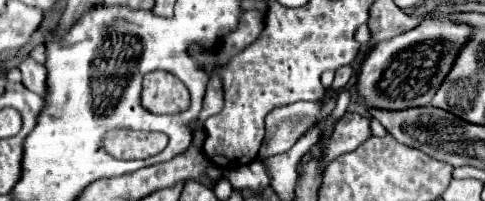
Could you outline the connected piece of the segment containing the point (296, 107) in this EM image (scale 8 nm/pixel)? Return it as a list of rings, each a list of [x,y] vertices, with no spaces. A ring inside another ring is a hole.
[[[360,68],[354,71],[354,75],[344,88],[336,94],[332,94],[330,100],[326,102],[326,106],[322,106],[322,108],[320,108],[322,102],[296,102],[296,104],[272,110],[266,118],[266,138],[262,142],[262,148],[260,148],[258,156],[262,160],[266,160],[270,156],[288,152],[296,144],[296,140],[314,122],[326,120],[328,114],[332,112],[334,104],[336,104],[338,95],[356,84]]]

